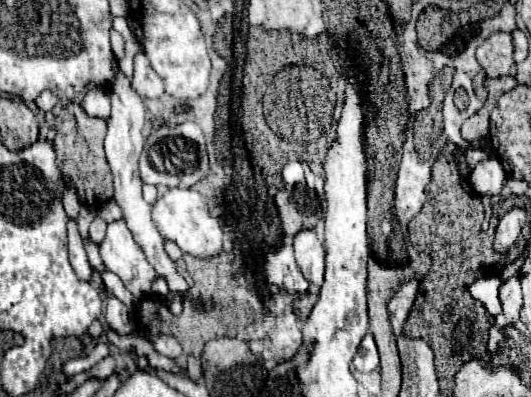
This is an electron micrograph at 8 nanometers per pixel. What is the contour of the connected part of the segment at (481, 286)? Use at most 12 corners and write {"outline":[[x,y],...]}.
{"outline":[[482,276],[468,290],[490,314],[502,312],[498,298],[502,280]]}

